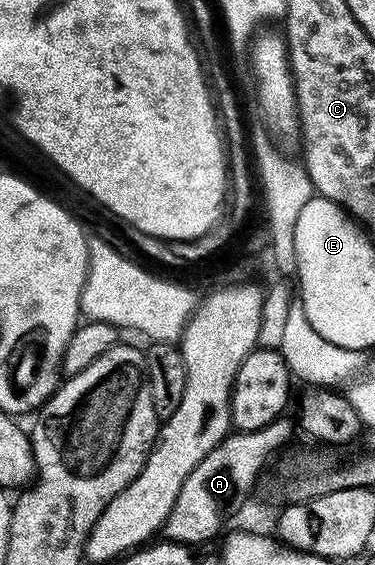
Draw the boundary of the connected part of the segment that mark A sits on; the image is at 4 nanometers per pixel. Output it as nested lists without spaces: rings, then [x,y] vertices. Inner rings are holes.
[[[280,416],[278,418],[273,418],[269,422],[265,422],[263,425],[259,427],[252,427],[245,431],[240,431],[244,433],[239,433],[239,431],[234,431],[228,435],[226,439],[222,441],[218,445],[218,447],[214,447],[213,451],[210,451],[209,455],[206,455],[206,458],[202,459],[201,463],[198,463],[198,466],[195,467],[194,471],[190,473],[180,485],[179,491],[176,493],[176,497],[172,504],[169,506],[168,513],[165,514],[163,523],[162,523],[162,530],[164,529],[165,535],[172,541],[172,543],[178,545],[187,545],[186,543],[202,543],[204,541],[210,540],[216,533],[217,535],[223,530],[225,526],[226,515],[230,514],[230,517],[235,516],[234,514],[244,503],[247,504],[247,501],[251,498],[251,493],[254,485],[254,479],[257,478],[257,473],[260,471],[263,466],[265,466],[268,462],[268,458],[270,455],[274,454],[282,445],[286,444],[292,437],[294,433],[294,427],[290,420],[286,419],[287,416]]]

